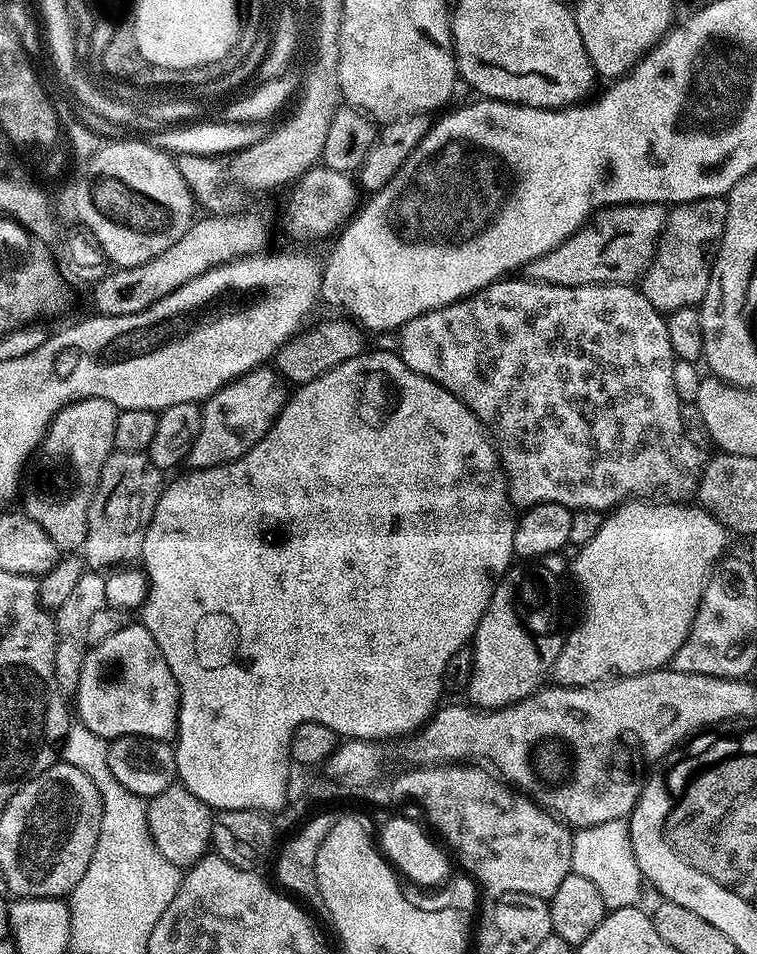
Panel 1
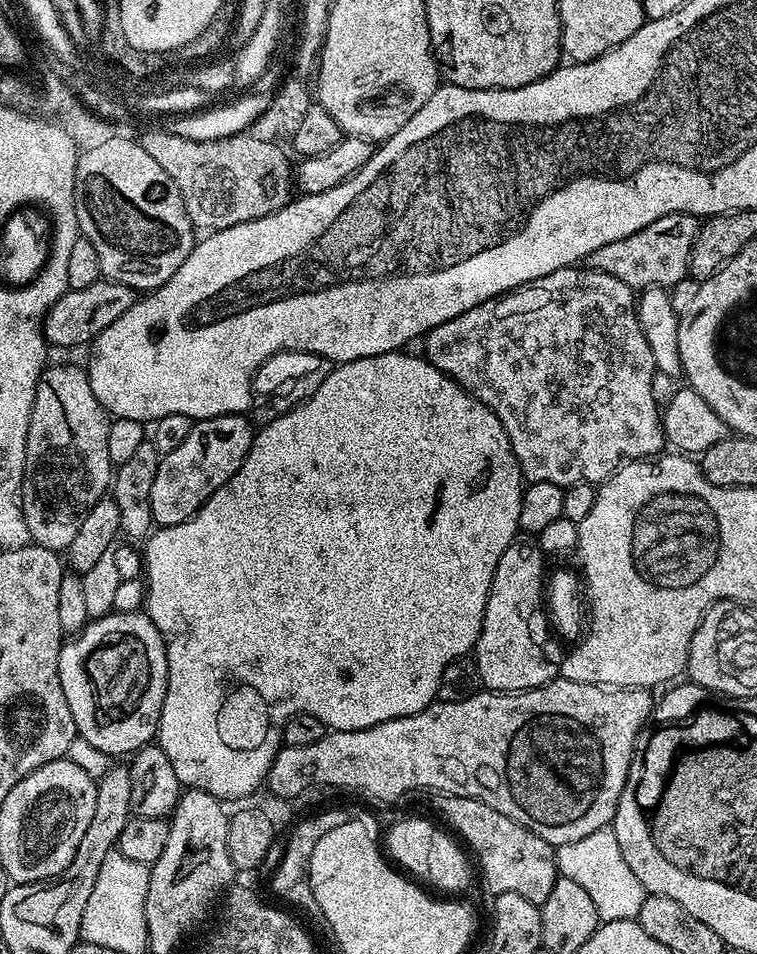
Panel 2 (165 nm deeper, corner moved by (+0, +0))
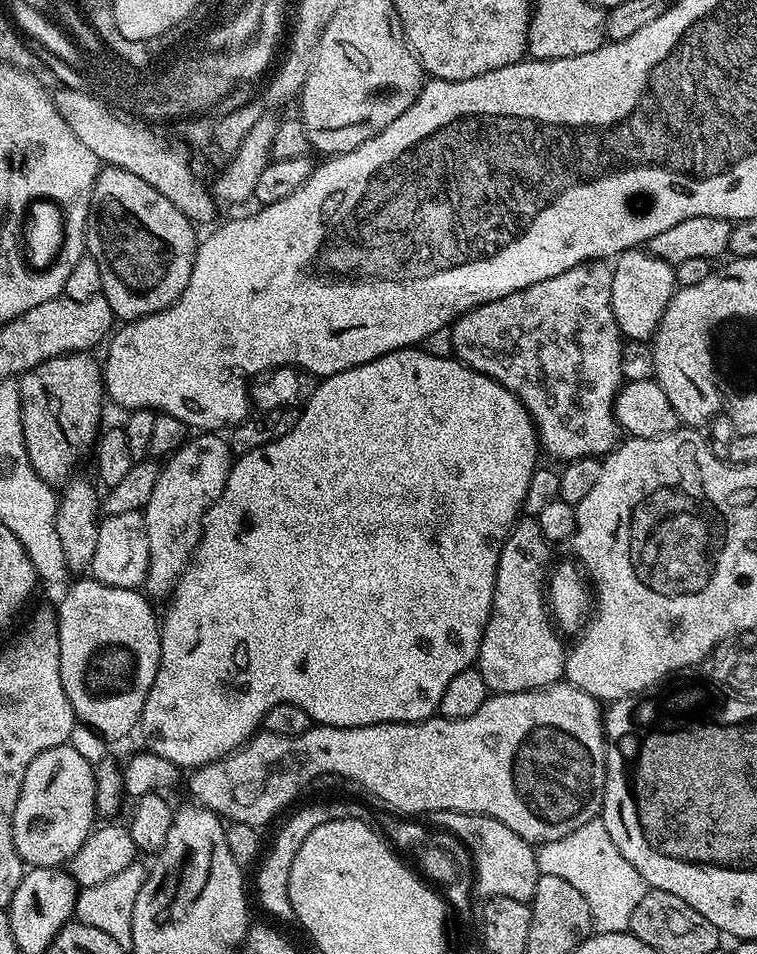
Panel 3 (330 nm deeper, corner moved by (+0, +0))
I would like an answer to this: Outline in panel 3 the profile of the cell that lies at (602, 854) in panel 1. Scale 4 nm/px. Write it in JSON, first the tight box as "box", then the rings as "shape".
{"box":[536,818,650,932],"shape":[[[599,818],[586,822],[586,826],[578,826],[578,830],[574,830],[574,834],[566,834],[566,838],[539,845],[536,861],[540,875],[555,874],[563,878],[580,891],[582,898],[586,898],[596,932],[627,932],[630,914],[634,914],[638,902],[642,902],[650,890],[642,874],[622,858],[618,846],[614,846],[614,838],[606,834],[606,826]]]}

